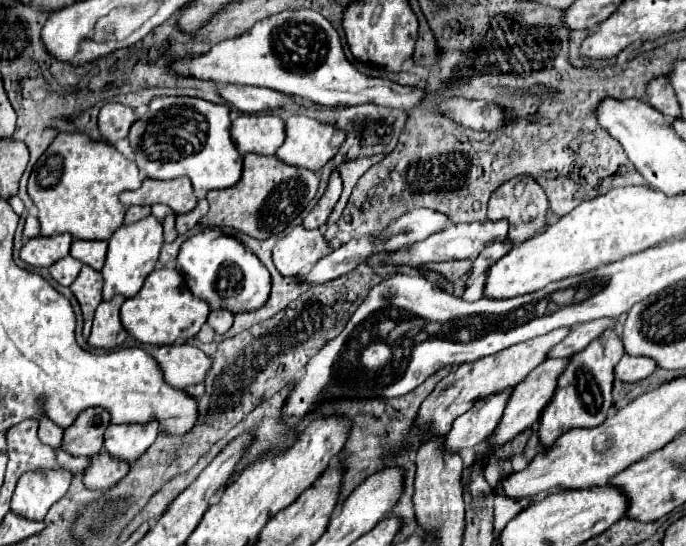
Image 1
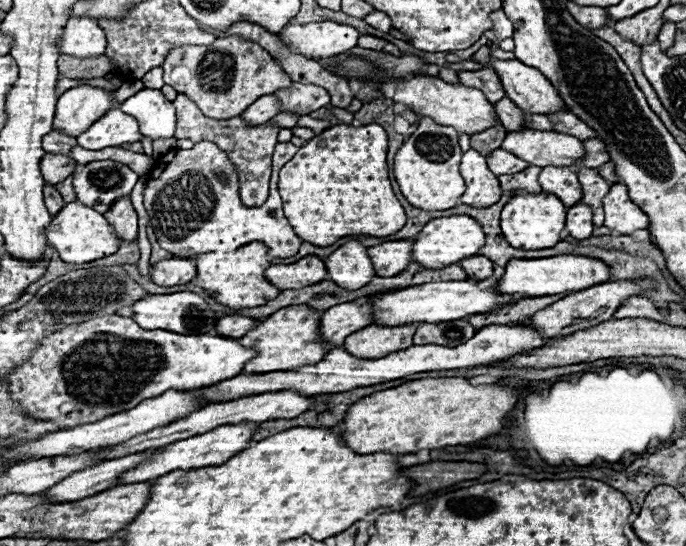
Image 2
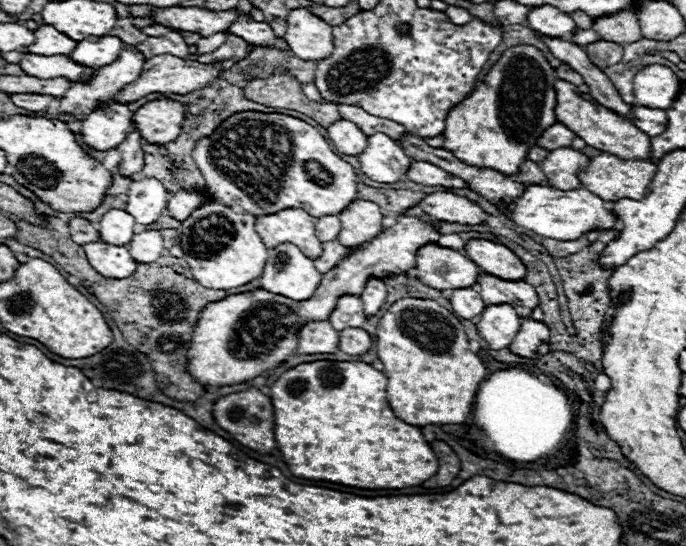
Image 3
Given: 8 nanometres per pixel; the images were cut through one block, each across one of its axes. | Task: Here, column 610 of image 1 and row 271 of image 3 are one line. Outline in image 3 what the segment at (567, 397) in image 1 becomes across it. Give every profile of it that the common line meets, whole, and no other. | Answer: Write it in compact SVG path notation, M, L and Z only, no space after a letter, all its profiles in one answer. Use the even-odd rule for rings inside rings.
M398 216L396 224L390 230L382 232L378 238L370 240L366 248L358 250L356 254L342 260L336 268L322 274L322 284L318 286L318 292L314 292L314 296L310 296L310 300L290 300L286 296L270 294L264 288L256 288L256 290L242 292L242 294L226 296L226 300L218 300L218 304L206 304L206 308L202 310L202 316L198 316L198 322L194 326L194 336L190 340L190 352L188 352L188 360L186 360L186 368L188 368L190 376L194 376L194 380L198 380L204 386L232 386L232 384L242 384L242 382L248 382L248 380L260 376L262 372L274 368L276 364L284 362L290 354L296 352L298 332L304 324L330 318L330 312L334 310L338 296L362 294L362 288L364 288L368 276L386 278L392 272L408 274L408 268L416 266L416 250L422 248L424 244L432 244L436 240L438 240L438 232L434 232L428 216L420 216L420 218Z

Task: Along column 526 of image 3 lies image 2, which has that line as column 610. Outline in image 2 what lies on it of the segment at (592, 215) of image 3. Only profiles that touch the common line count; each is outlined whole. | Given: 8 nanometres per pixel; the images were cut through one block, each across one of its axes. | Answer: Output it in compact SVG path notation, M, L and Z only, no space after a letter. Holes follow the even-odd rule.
M612 184L610 192L602 198L604 226L618 234L632 234L634 230L648 228L648 216L628 198L624 184Z

